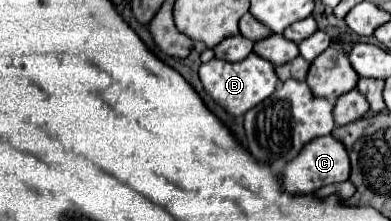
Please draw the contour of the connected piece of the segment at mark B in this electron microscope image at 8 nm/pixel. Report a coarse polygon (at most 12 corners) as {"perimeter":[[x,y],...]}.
{"perimeter":[[254,52],[202,64],[216,104],[242,116],[276,90],[274,66]]}

